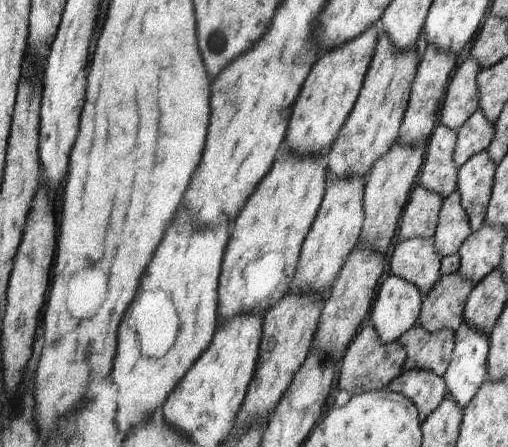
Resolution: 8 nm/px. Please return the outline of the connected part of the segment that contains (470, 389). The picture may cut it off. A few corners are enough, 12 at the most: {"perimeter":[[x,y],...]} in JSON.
{"perimeter":[[461,321],[443,382],[464,409],[488,380],[489,337]]}

